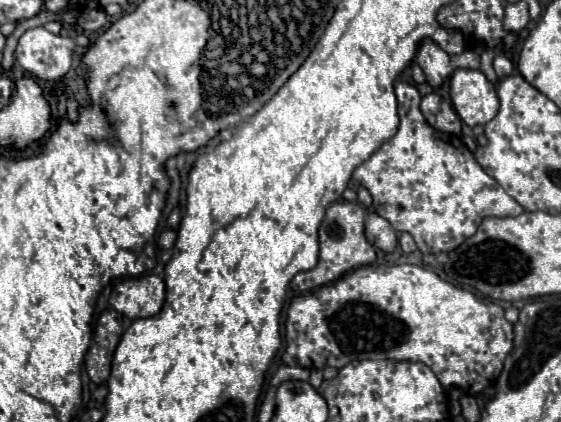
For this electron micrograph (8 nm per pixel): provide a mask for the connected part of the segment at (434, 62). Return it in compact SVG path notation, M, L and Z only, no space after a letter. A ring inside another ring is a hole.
M424 40L420 44L416 62L424 70L428 84L434 88L440 88L442 82L450 78L452 72L458 68L480 68L480 56L476 52L470 54L470 50L466 50L464 54L450 56L432 40Z

